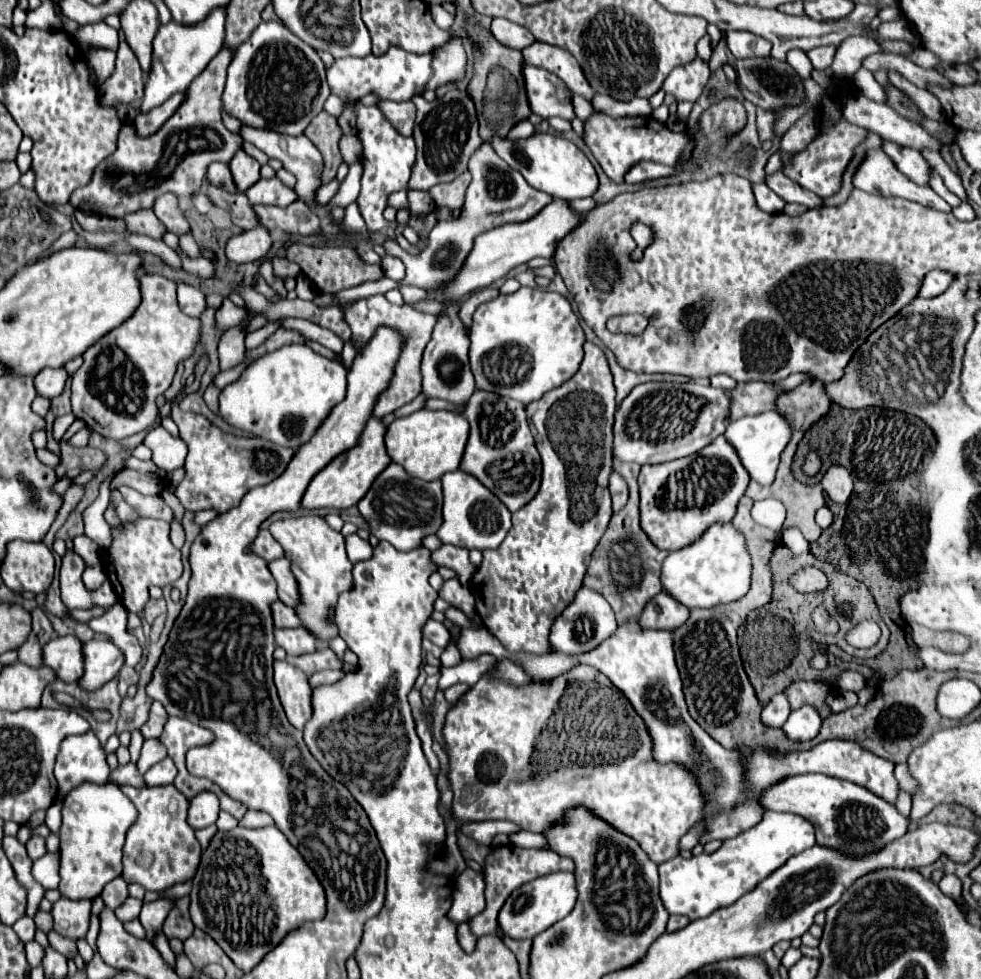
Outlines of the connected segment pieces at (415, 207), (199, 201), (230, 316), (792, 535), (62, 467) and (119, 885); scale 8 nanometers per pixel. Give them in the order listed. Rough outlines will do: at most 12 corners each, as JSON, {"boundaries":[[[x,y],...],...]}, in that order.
{"boundaries":[[[407,189],[411,215],[434,211],[428,191]],[[205,191],[193,195],[193,205],[199,213],[207,213],[213,203]],[[225,299],[217,311],[221,331],[238,325],[246,309]],[[799,529],[783,533],[785,543],[795,555],[809,553],[809,543]],[[60,443],[62,478],[69,468],[98,469],[106,460],[99,449]],[[123,879],[101,891],[105,907],[115,911],[129,897]]]}

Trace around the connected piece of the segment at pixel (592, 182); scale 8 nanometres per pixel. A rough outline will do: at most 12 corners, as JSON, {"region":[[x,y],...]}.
{"region":[[493,135],[487,143],[531,187],[583,199],[591,161],[561,135]]}

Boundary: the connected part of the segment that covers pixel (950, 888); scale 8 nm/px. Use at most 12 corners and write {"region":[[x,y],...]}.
{"region":[[945,875],[939,889],[955,901],[961,897],[961,879]]}

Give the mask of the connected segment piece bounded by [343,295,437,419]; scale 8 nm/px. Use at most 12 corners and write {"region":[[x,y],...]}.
{"region":[[371,295],[343,307],[357,353],[377,327],[405,335],[373,417],[422,391],[421,359],[435,315]]}

